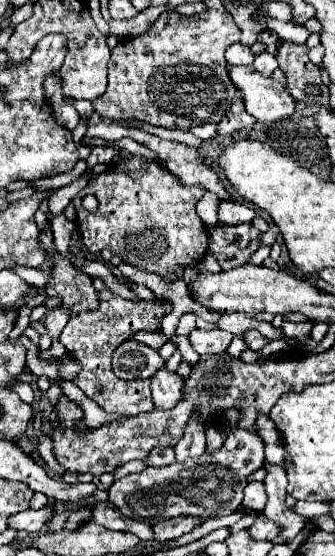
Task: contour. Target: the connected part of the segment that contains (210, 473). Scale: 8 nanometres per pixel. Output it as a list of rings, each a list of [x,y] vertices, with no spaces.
[[[231,428],[225,444],[215,454],[173,462],[163,468],[151,466],[139,474],[115,480],[109,488],[109,502],[113,502],[125,516],[147,524],[177,516],[193,516],[199,520],[223,518],[237,510],[247,486],[247,474],[253,474],[259,468],[263,468],[263,440],[255,432]]]

